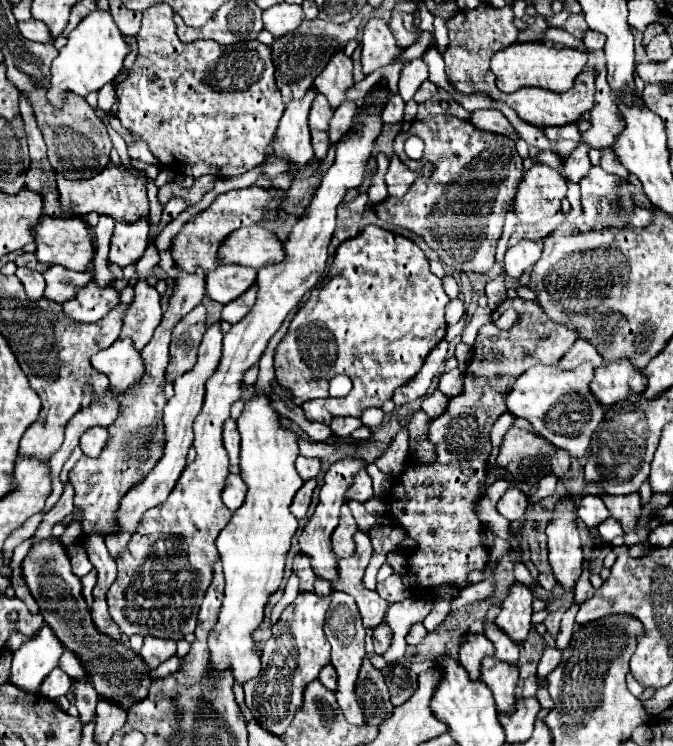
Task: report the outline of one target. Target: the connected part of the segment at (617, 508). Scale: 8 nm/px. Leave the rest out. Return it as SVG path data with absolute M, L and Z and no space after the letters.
M627 494L627 496L601 496L605 506L609 508L611 516L615 516L621 526L624 534L635 532L639 518L641 518L641 498L639 494Z

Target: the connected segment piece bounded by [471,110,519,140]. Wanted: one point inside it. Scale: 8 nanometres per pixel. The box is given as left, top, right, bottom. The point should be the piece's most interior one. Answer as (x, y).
(493, 121)

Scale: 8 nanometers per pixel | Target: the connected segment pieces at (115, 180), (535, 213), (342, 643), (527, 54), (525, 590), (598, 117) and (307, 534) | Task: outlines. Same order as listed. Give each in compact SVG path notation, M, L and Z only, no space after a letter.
M109 166L99 176L93 176L91 180L67 180L57 174L57 190L59 190L59 202L63 212L87 216L89 212L99 212L113 216L119 222L131 222L139 220L139 216L149 218L149 198L147 198L147 178L143 172L131 174L129 170Z
M533 164L517 188L515 216L521 222L537 222L561 210L561 200L567 196L567 182L563 176L545 166Z
M333 592L331 596L331 604L327 610L327 618L325 618L325 636L331 644L331 664L335 666L339 680L337 680L337 702L347 718L347 722L355 724L355 726L363 726L365 718L363 718L363 710L357 702L355 696L355 684L357 684L357 676L359 676L359 668L363 664L365 658L365 628L359 620L359 610L355 606L353 596L345 594L345 592Z
M511 44L491 58L491 72L497 78L497 88L505 94L511 94L525 86L537 86L551 92L567 92L577 74L587 64L587 52L571 48L547 48L545 44Z
M515 582L507 598L501 602L501 612L495 622L517 644L521 644L531 630L531 602L533 592L527 584L521 582Z
M605 68L595 74L595 86L595 105L589 113L591 128L581 134L579 142L585 142L589 148L609 148L615 132L623 128L623 120L619 120L619 102L607 84Z
M343 458L339 462L335 462L329 472L325 474L325 484L321 488L321 496L319 496L319 504L315 508L315 514L309 518L309 522L305 524L301 536L299 536L299 546L301 546L301 552L307 554L311 558L311 566L313 566L313 572L317 574L317 578L323 578L331 584L335 584L335 580L339 578L337 576L337 556L331 548L331 532L335 532L337 524L339 524L339 508L343 506L343 496L347 492L347 488L351 486L353 482L353 476L365 466L363 460L357 460L357 458Z

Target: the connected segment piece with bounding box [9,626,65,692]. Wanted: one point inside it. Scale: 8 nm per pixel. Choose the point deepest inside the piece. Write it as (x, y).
(35, 659)

